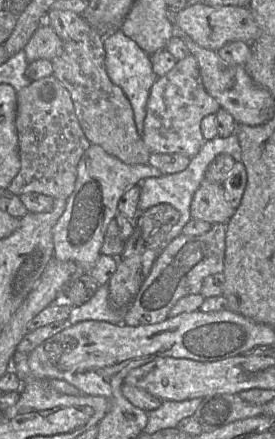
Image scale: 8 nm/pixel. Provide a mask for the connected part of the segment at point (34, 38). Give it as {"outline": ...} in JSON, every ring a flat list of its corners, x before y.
{"outline":[[41,23,35,30,24,50,28,63,45,59,53,61,60,53,62,42,54,29,47,23]]}

